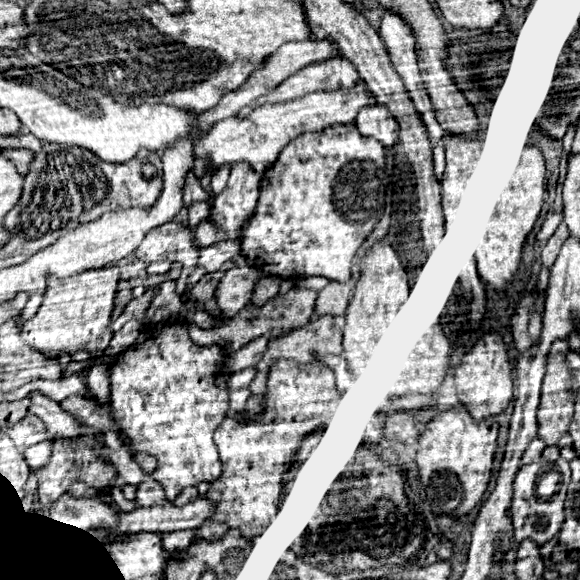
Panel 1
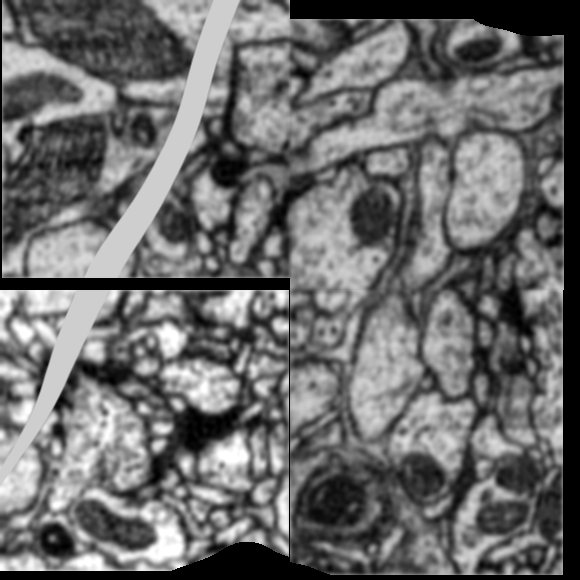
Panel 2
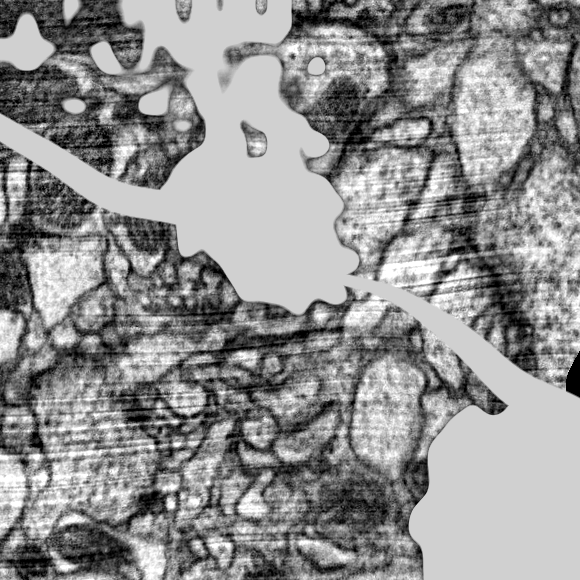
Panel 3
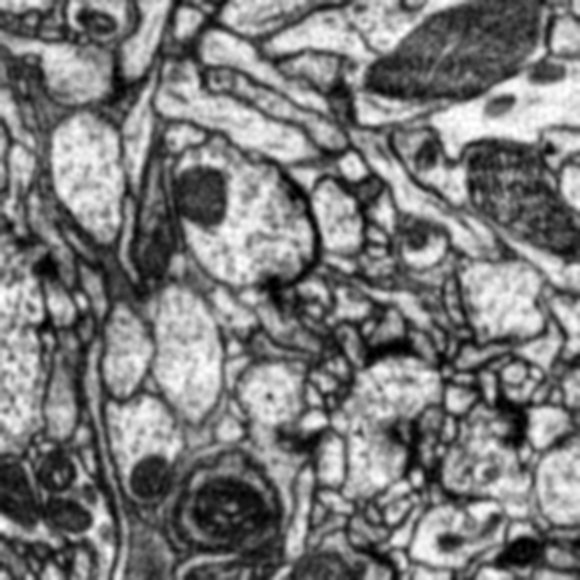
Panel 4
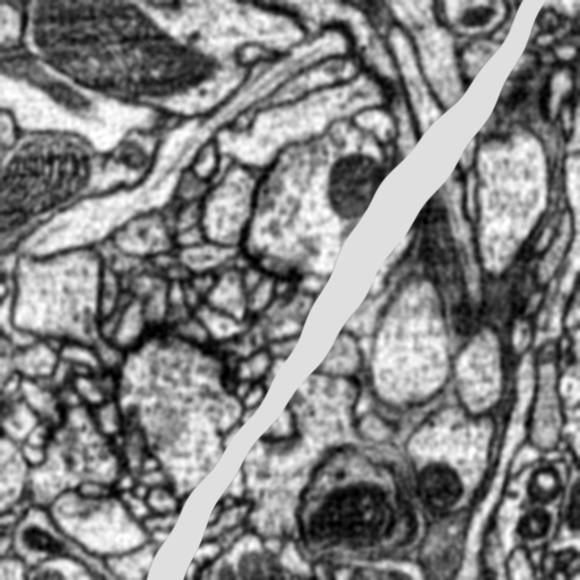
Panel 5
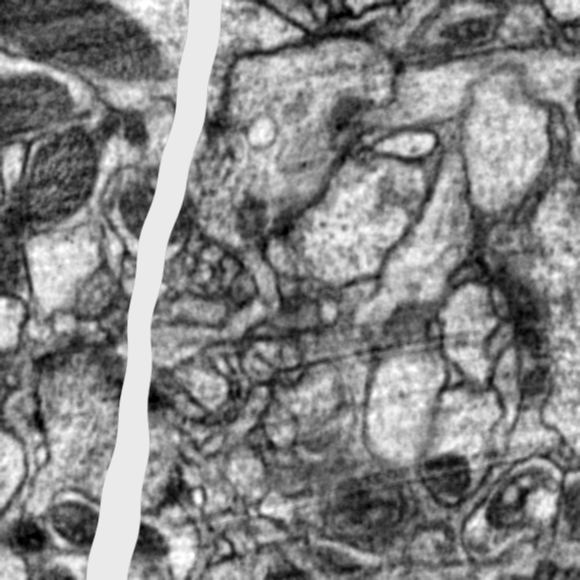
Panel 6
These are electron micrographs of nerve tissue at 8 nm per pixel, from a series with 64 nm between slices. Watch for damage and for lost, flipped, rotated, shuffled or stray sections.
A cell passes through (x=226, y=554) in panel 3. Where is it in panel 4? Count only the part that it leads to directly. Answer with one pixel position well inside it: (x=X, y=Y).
(x=372, y=514)

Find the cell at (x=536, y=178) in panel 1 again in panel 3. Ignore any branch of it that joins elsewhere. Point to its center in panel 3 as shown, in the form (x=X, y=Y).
(x=493, y=117)

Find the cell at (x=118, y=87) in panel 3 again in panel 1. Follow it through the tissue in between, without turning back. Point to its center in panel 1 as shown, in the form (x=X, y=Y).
(x=93, y=32)

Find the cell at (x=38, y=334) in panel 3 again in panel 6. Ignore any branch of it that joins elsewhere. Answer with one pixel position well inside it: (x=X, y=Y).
(x=38, y=333)

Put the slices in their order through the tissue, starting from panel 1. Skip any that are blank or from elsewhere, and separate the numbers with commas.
1, 5, 4, 2, 6, 3

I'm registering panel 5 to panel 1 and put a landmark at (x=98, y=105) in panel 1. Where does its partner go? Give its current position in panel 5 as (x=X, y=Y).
(x=96, y=103)

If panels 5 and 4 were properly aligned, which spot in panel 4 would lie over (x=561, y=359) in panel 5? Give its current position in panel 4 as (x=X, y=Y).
(x=43, y=345)

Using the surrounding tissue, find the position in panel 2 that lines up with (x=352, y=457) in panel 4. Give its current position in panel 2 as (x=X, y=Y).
(x=240, y=454)

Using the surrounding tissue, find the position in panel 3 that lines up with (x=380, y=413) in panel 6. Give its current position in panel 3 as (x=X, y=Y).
(x=365, y=414)

